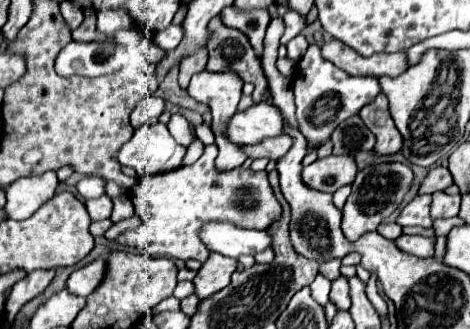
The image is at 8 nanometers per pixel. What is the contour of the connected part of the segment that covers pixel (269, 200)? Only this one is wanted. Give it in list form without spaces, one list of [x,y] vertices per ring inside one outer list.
[[[205,146],[203,156],[191,164],[157,176],[147,176],[131,188],[131,202],[141,224],[135,230],[125,230],[115,238],[115,244],[129,246],[145,252],[147,256],[183,256],[179,260],[195,258],[205,262],[209,252],[197,240],[197,228],[205,220],[229,220],[241,228],[265,230],[281,214],[281,206],[273,196],[267,180],[267,172],[253,172],[245,168],[233,168],[229,172],[215,170],[217,148]]]

